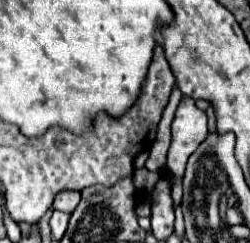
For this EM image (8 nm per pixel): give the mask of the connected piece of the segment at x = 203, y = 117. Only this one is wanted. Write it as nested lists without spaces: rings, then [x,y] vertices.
[[[181,98],[171,122],[171,146],[167,152],[165,170],[171,182],[179,182],[185,172],[187,158],[207,136],[207,114],[195,106],[193,98]]]

